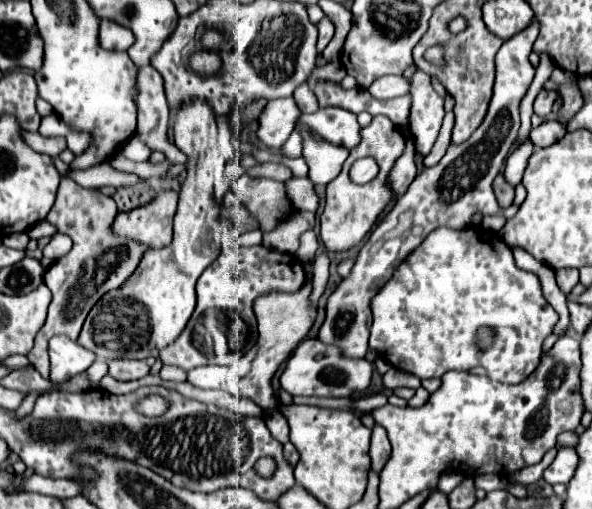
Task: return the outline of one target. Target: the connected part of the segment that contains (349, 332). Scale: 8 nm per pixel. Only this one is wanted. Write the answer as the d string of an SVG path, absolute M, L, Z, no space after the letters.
M534 20L526 32L520 32L502 44L496 54L496 90L478 130L474 130L466 142L450 144L444 158L436 166L424 168L414 178L408 192L398 198L394 208L376 224L368 242L360 248L350 276L346 276L328 298L326 320L318 332L322 342L338 344L346 356L364 358L368 350L368 328L372 324L370 300L390 280L394 270L408 258L408 254L424 242L428 232L440 226L464 230L472 226L472 216L476 212L482 216L502 214L492 192L492 180L502 168L510 146L518 136L518 108L536 72L528 60L536 36L538 22Z

